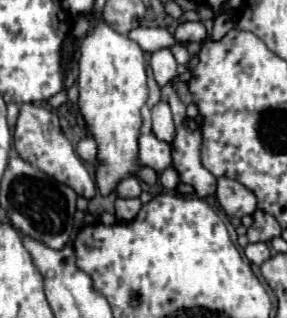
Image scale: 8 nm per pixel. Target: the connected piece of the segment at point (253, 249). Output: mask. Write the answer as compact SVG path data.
M248 243L244 249L244 255L248 257L248 261L260 265L270 257L270 249L266 243Z

